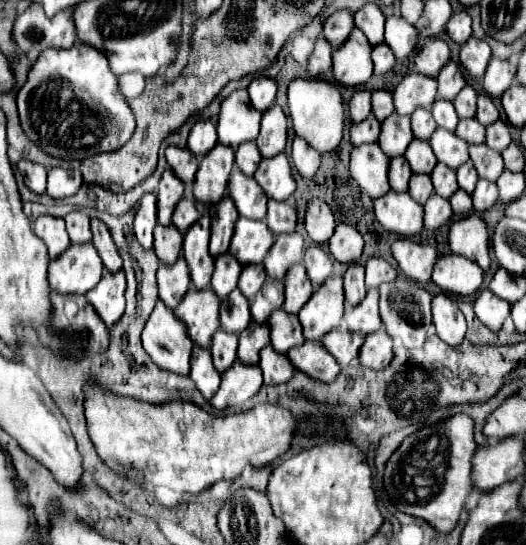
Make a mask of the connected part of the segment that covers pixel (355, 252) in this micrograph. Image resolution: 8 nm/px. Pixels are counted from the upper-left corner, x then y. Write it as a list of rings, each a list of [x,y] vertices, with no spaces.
[[[337,223],[333,237],[327,241],[329,251],[335,261],[339,263],[357,263],[363,251],[363,237],[361,233],[347,225],[347,223]]]

